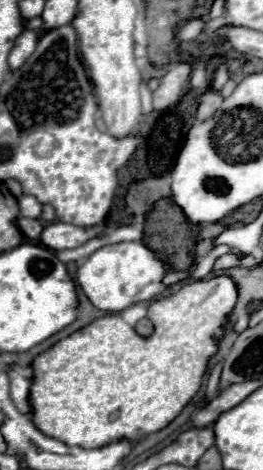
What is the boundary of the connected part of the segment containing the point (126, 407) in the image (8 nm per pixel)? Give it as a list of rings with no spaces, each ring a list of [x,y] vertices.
[[[213,276],[209,280],[191,282],[169,298],[151,302],[149,320],[155,326],[151,338],[141,338],[119,314],[111,314],[97,318],[71,336],[55,342],[31,364],[33,380],[29,400],[33,408],[33,424],[43,434],[65,442],[67,446],[81,448],[101,448],[117,440],[137,442],[153,432],[159,432],[197,394],[207,360],[217,352],[215,338],[223,336],[223,324],[229,318],[235,302],[237,288],[233,280],[229,276]]]

